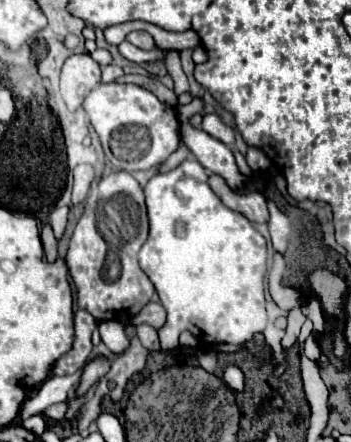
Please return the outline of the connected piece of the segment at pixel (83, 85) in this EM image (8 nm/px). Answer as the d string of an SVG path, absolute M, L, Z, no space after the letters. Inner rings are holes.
M89 53L67 57L61 69L61 95L69 111L81 107L87 93L101 81L101 67Z

